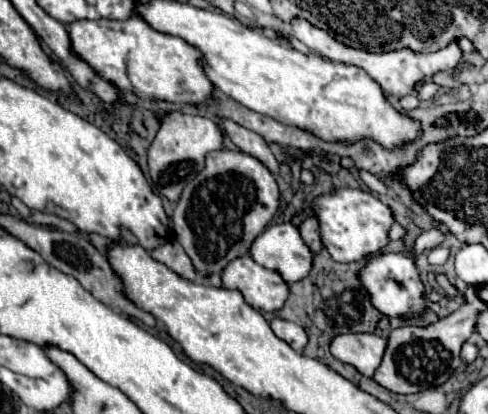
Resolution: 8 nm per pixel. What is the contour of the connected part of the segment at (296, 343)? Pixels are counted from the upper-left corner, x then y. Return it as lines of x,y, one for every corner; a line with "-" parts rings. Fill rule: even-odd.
273,319
271,321
271,329
275,331
275,335
283,341
287,341
295,351
303,351
307,345
307,333
303,327
299,327
293,321
285,321
285,319

